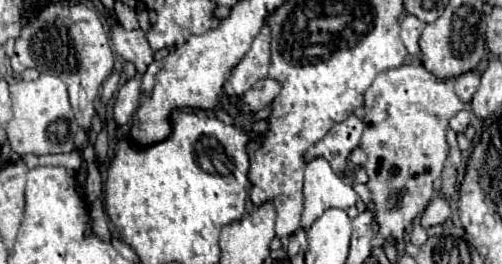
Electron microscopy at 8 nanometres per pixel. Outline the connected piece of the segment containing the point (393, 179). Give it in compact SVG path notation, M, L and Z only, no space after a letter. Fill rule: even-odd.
M403 64L397 70L387 70L379 74L369 90L365 92L365 132L361 138L361 148L367 154L365 172L369 174L367 188L373 194L373 202L377 206L377 220L379 220L379 234L373 238L373 246L383 246L387 238L401 240L409 224L419 218L425 206L433 198L433 184L441 176L443 162L447 156L447 140L445 130L449 128L449 118L453 118L465 104L453 94L453 80L449 82L433 82L429 72L421 64Z

